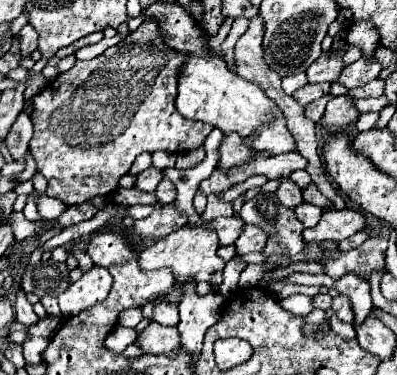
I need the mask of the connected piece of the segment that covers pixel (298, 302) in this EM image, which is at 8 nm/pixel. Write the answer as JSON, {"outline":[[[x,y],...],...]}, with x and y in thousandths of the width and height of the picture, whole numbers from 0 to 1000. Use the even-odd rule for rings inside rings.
{"outline":[[[763,784],[733,787],[725,795],[705,800],[705,811],[723,829],[756,843],[773,840],[791,821],[783,792]]]}

